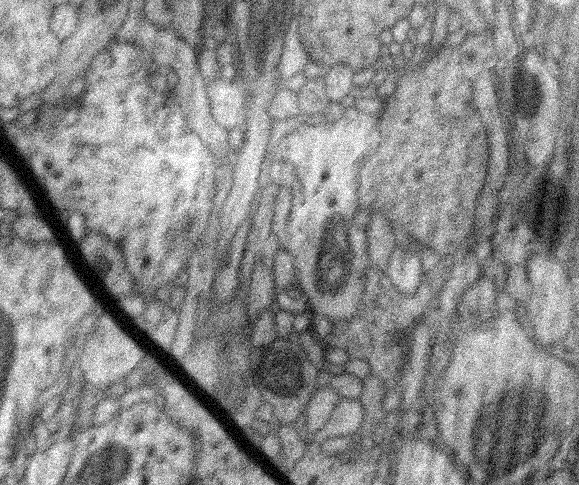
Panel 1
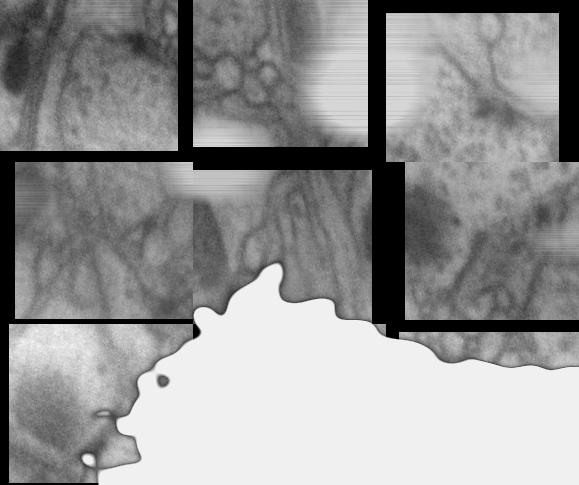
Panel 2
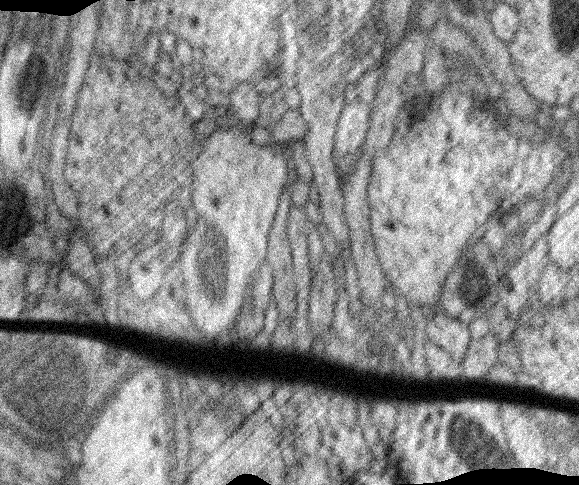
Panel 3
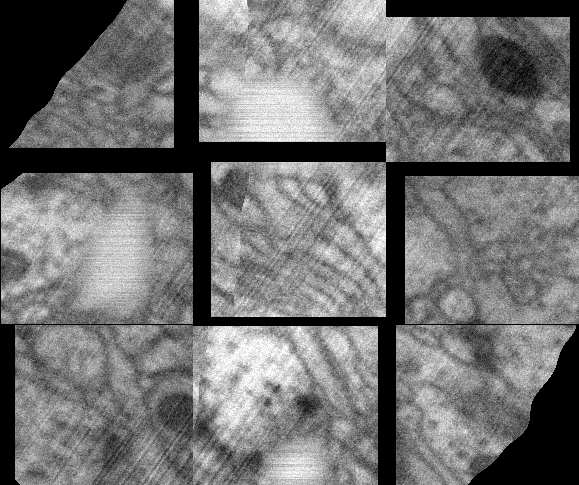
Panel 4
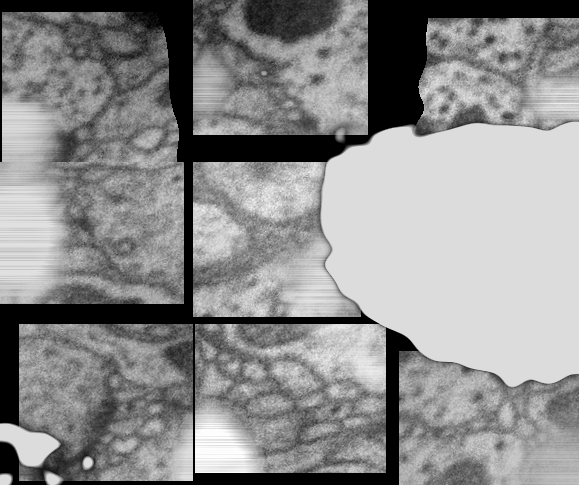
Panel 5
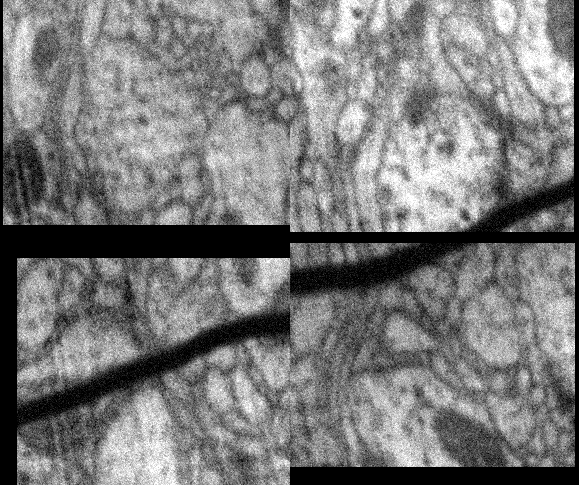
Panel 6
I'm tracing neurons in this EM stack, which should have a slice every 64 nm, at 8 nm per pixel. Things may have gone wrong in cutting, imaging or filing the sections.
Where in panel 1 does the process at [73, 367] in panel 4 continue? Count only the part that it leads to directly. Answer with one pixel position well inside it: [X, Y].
[112, 355]

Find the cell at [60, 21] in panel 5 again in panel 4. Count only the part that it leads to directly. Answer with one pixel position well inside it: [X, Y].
[338, 344]

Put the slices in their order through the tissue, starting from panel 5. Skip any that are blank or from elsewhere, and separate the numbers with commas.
5, 2, 1, 3, 6, 4

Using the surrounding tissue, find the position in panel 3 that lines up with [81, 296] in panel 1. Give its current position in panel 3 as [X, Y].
[525, 357]

